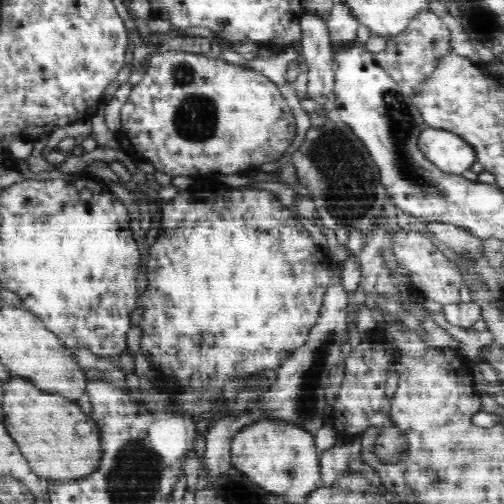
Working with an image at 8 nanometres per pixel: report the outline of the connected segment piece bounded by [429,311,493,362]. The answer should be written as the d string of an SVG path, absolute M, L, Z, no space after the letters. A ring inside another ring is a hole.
M429 311L436 325L445 329L451 337L458 341L458 349L456 351L462 357L466 357L469 362L473 362L476 356L480 354L480 349L493 342L492 332L485 328L482 332L474 332L470 334L467 329L461 326L452 326L446 322L445 317L433 311Z

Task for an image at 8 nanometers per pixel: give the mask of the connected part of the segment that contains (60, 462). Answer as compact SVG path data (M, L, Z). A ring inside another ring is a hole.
M10 377L4 387L6 396L2 399L2 414L6 414L6 430L10 430L10 436L18 442L20 452L30 462L34 474L70 481L92 474L100 466L100 430L82 414L78 404L68 402L58 394L42 392L32 381L22 377Z

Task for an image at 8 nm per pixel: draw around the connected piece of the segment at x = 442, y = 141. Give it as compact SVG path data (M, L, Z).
M428 126L418 139L424 157L444 172L462 174L477 162L474 148L449 130Z

